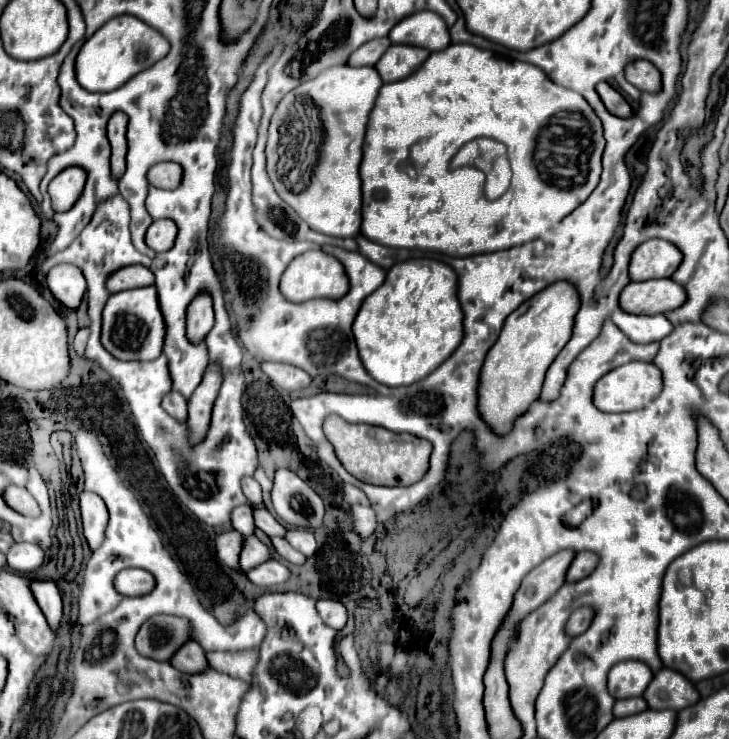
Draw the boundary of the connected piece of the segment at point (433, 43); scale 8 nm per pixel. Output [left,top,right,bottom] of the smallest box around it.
[388,10,450,52]

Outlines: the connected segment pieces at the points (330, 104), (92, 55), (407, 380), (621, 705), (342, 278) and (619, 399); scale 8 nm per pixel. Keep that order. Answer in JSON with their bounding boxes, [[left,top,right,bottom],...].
[[308,66,382,158],[76,16,170,92],[352,258,462,386],[614,698,646,718],[280,250,348,302],[594,362,662,412]]

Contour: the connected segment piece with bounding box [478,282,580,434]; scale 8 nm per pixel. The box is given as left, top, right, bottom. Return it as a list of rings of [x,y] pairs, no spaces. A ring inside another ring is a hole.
[[[556,282],[542,290],[542,294],[536,294],[536,298],[526,300],[504,322],[500,338],[486,354],[478,386],[478,412],[494,434],[506,434],[514,426],[514,420],[530,408],[530,402],[540,398],[548,366],[572,336],[578,306],[580,298],[574,286]]]

